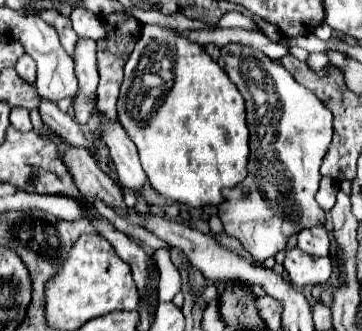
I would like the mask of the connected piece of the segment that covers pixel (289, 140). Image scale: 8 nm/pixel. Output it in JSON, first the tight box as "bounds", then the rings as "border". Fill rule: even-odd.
{"bounds":[218,43,332,263],"border":[[[232,43],[224,45],[220,55],[230,81],[246,101],[252,155],[248,179],[240,187],[224,191],[226,203],[218,207],[218,217],[226,233],[238,239],[254,261],[264,263],[282,251],[294,233],[326,223],[326,213],[314,195],[320,165],[332,141],[332,111],[262,51]]]}

